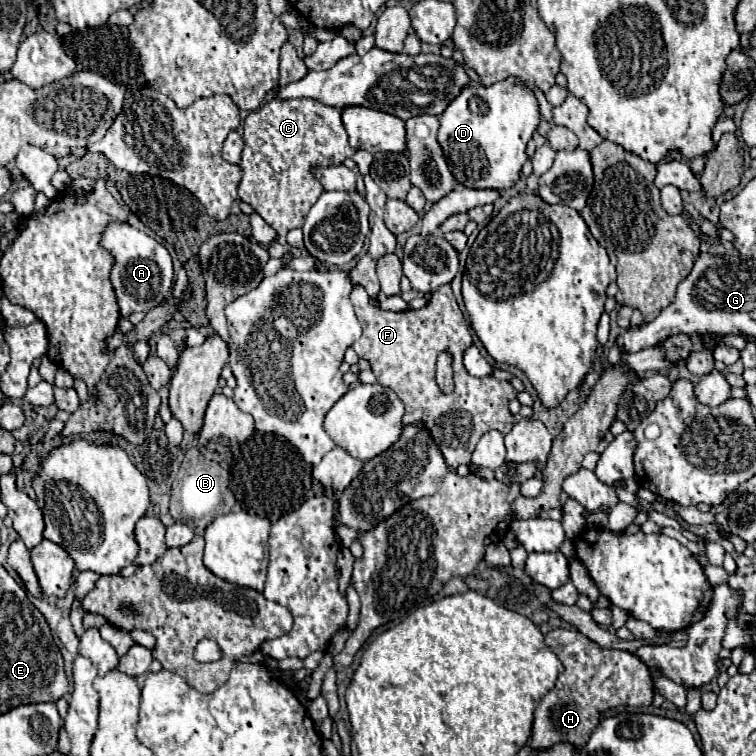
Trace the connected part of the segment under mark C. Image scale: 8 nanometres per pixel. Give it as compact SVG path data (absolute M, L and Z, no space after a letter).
M290 99L290 101L270 101L264 103L258 111L252 111L244 119L244 151L242 163L244 169L242 183L238 187L238 197L252 205L252 209L280 235L284 237L290 229L302 227L310 207L318 201L324 193L324 187L318 179L310 173L312 165L338 165L346 157L352 157L352 147L348 145L348 133L342 123L338 121L338 111L332 107L322 105L314 99Z

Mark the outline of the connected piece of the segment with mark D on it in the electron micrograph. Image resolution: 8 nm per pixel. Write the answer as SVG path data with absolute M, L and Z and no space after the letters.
M518 77L494 85L466 85L440 115L438 143L458 183L470 189L512 189L528 159L524 149L540 123L538 101Z

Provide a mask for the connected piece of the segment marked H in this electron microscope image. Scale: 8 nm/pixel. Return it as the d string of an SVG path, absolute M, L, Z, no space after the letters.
M576 629L550 631L546 635L546 645L562 661L564 673L558 675L556 687L540 699L534 711L532 737L528 741L532 751L544 751L558 743L570 743L576 749L582 749L608 709L618 705L652 705L652 673L636 655L618 649L604 649Z

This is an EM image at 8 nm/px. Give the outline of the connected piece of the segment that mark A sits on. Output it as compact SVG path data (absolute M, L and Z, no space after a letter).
M110 221L102 233L100 245L110 251L114 265L110 271L110 281L120 301L120 313L130 315L134 311L150 311L160 305L172 287L172 259L164 245L156 243L146 233L134 229L122 221Z

